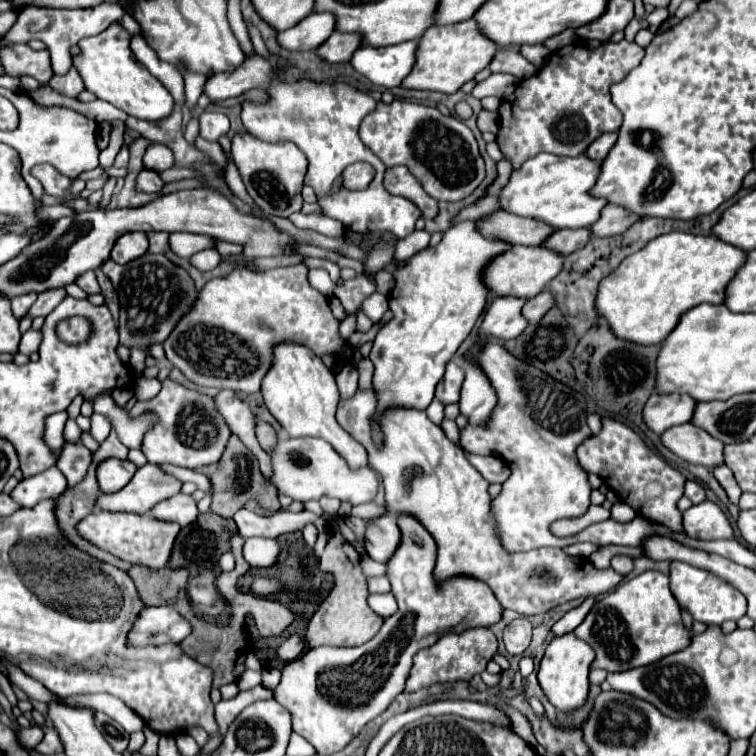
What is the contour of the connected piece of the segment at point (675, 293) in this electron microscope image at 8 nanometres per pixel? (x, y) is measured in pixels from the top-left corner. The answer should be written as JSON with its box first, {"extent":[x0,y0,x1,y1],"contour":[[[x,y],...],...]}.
{"extent":[596,232,746,346],"contour":[[[670,232],[650,240],[642,250],[626,256],[616,270],[598,284],[596,312],[608,322],[616,338],[640,346],[660,344],[678,324],[680,314],[706,302],[722,304],[724,290],[746,252],[714,238]]]}

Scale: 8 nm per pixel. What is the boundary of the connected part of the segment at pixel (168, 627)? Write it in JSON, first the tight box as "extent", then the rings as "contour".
{"extent":[128,606,190,646],"contour":[[[170,606],[144,608],[128,632],[130,646],[180,644],[190,634],[190,624]]]}

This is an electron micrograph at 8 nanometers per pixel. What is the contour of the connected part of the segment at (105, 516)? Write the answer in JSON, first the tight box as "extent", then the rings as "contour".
{"extent":[76,512,180,570],"contour":[[[96,512],[96,514],[88,514],[82,522],[78,522],[76,530],[84,540],[88,540],[90,544],[94,544],[96,548],[100,548],[104,552],[110,552],[112,556],[116,556],[124,562],[160,570],[166,566],[166,562],[170,558],[172,544],[174,544],[174,538],[176,538],[180,526],[174,522],[162,522],[162,520],[150,518],[148,514],[138,516],[138,514]]]}

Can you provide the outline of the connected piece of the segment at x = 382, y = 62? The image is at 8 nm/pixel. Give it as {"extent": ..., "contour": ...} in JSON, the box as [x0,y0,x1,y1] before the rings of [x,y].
{"extent":[350,40,416,88],"contour":[[[416,40],[384,46],[382,50],[374,50],[372,46],[360,46],[354,52],[350,64],[358,74],[368,78],[372,84],[394,88],[400,86],[400,82],[412,70],[414,50],[416,50]]]}

